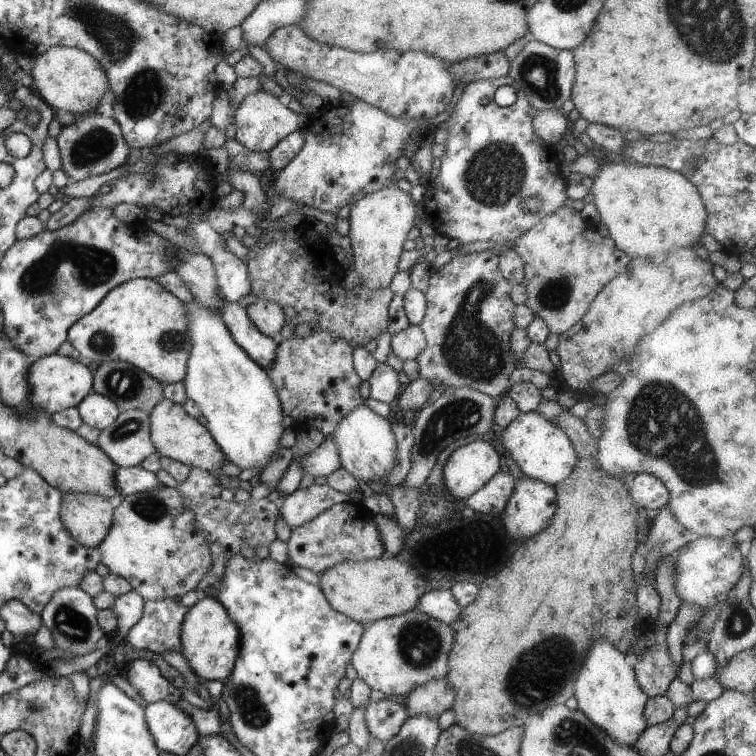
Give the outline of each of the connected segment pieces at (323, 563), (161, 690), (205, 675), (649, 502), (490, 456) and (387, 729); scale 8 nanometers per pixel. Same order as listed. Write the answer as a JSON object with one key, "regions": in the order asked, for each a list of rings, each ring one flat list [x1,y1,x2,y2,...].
{"regions":[[[353,500,334,504,310,522,291,530,288,556,293,564,311,570,318,576,343,561,364,561,383,556,380,534,374,526,375,516]],[[146,658,129,663,128,682,133,686,146,706,160,700,171,699,173,703,181,700,182,694,160,673,160,668]],[[203,597,188,609,182,624,182,656,201,681,226,682,238,660,239,645,238,624,218,600]],[[641,473,634,478,630,490,631,500,639,509,660,510,670,499,668,488,656,476]],[[476,440,450,454,444,466,445,487,459,502,463,502,504,469,504,458,494,446]],[[396,700,369,702,365,712,366,727,369,734,386,743,398,734,402,724,408,719,408,708]]]}

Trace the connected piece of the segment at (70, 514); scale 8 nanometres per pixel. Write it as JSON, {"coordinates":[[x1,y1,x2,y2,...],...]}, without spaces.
{"coordinates":[[64,493,60,513,66,531,78,544,88,548,97,548,113,524,109,500,96,494]]}

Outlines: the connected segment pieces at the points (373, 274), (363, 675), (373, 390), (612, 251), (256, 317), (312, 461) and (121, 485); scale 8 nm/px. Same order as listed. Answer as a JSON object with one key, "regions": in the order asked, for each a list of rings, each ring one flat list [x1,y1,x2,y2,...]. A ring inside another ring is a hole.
{"regions":[[[385,187,362,197,350,210,349,237,354,256,354,270,366,290,382,290,389,287,397,272,400,254,404,251,406,236,416,220,418,204,410,194,398,187]],[[414,609,376,620,365,627,351,662,358,677,371,690,378,690,385,696,408,696,418,686,447,676,453,643,450,625]],[[377,362,370,378,370,398,394,405,404,386,398,380,398,372,386,363]],[[562,206,538,220,514,242,512,249,524,260,526,302,535,317,548,324,550,332,560,335,578,324,586,315,594,296,606,287,628,264,630,257,598,230,586,224,581,212]],[[258,299,246,307,246,311,250,321,264,336,270,336,277,344,283,340,280,330,287,323,284,310,278,304]],[[332,435,326,437,316,450,297,459,304,468,304,475,309,474,314,477,327,477,342,467,338,458,338,446,334,444]],[[139,465,118,467,115,480,120,496,124,497,140,492,150,492,150,490,165,486,158,480,156,473,146,471]]]}

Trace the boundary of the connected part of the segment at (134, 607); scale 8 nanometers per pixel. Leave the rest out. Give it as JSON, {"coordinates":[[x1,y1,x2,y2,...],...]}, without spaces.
{"coordinates":[[129,591,116,596,113,606,110,607,118,620,116,637,123,640,128,635,130,628,142,618,144,604,146,601,138,595,138,592]]}

